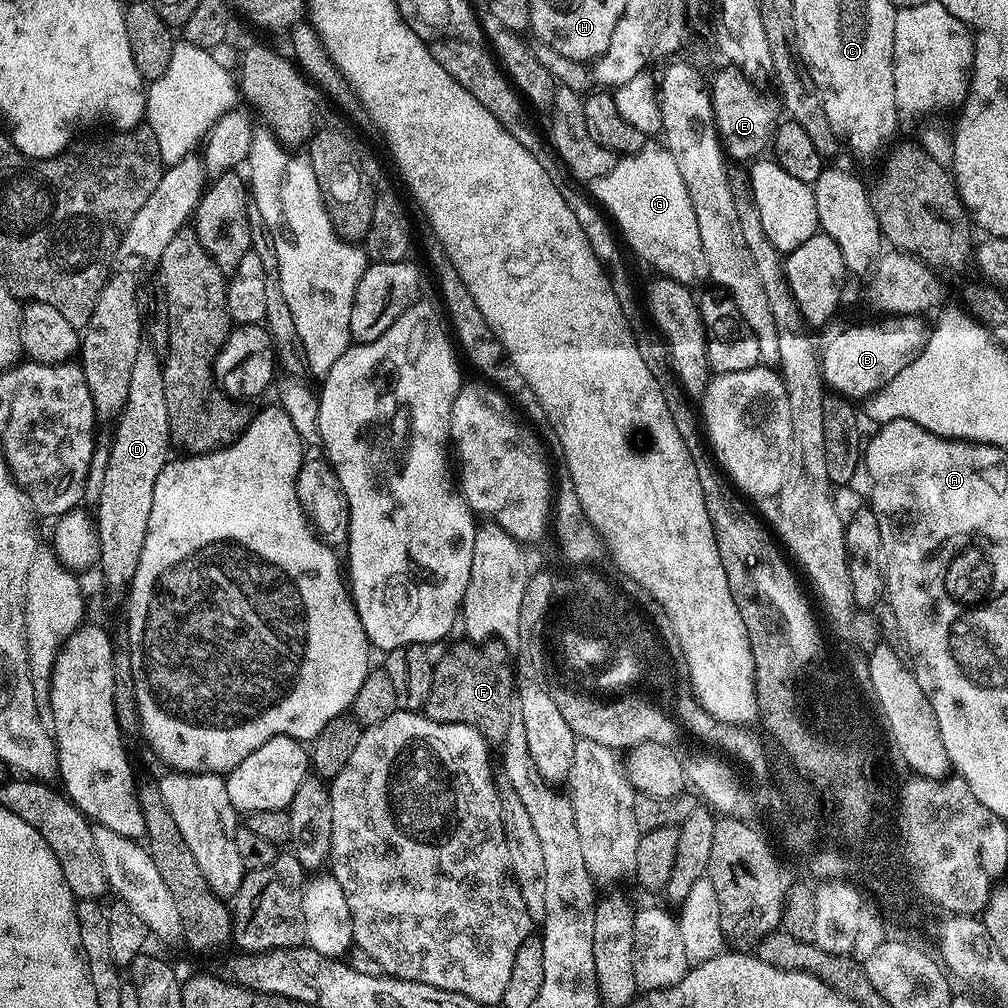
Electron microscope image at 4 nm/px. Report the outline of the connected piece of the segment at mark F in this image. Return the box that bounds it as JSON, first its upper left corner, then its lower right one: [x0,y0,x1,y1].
[422,638,514,742]

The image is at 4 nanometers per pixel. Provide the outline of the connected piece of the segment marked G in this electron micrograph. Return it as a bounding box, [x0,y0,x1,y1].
[590,142,708,286]

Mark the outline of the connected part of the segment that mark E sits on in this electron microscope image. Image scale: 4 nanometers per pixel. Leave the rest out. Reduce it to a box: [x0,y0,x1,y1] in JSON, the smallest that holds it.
[710,63,778,161]

